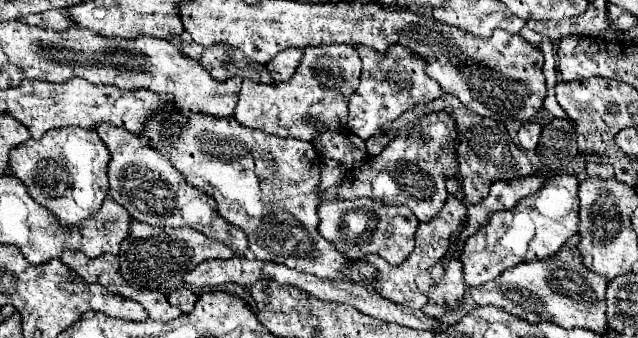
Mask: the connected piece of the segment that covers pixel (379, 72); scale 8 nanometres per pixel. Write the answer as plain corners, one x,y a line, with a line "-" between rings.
358,46
356,50
364,64
362,64
360,86
350,96
350,116
346,126
352,134
360,136
362,140
368,140
370,136
374,136
376,130
380,130
386,122
392,122
394,118
398,118
404,110
412,108
414,104
442,96
440,84
426,74
426,68
428,68
426,58
414,52
410,52
410,60
394,58
392,54
380,54
364,46

